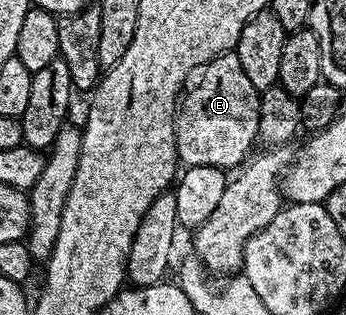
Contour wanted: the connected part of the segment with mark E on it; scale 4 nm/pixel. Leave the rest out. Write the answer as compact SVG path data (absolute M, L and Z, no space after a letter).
M235 51L210 61L199 76L193 86L184 90L177 106L177 160L185 167L198 165L229 171L232 165L240 166L250 156L249 148L258 144L261 95L251 87L251 79L247 79Z

